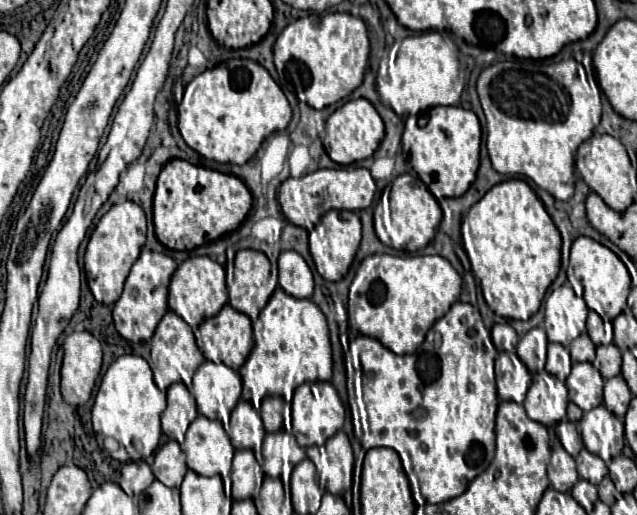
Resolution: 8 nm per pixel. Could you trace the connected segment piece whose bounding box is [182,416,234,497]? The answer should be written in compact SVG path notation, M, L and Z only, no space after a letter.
M198 416L186 432L182 450L186 454L186 464L190 470L200 476L218 474L222 478L225 495L231 497L230 474L234 448L220 422Z

